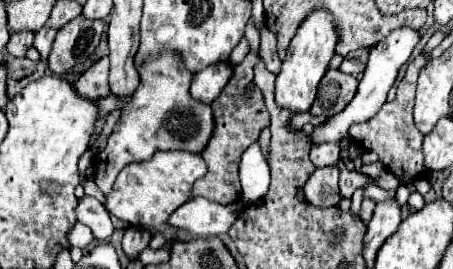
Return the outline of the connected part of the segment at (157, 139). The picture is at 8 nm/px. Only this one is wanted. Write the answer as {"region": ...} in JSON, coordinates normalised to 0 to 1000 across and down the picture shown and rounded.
{"region":[[[353,201],[353,216],[331,223],[327,238],[313,238],[305,253],[305,268],[309,268],[309,327],[291,349],[287,387],[278,387],[269,401],[269,439],[256,461],[252,491],[243,498],[234,558],[216,580],[216,617],[212,617],[208,677],[216,684],[216,699],[230,721],[238,721],[247,706],[247,691],[256,677],[256,654],[287,602],[331,595],[340,580],[340,565],[349,565],[349,558],[419,558],[419,565],[442,572],[450,558],[450,543],[459,535],[464,506],[468,506],[468,476],[472,476],[468,409],[464,409],[459,387],[442,387],[442,379],[419,364],[415,327],[419,327],[424,275],[406,253],[406,238],[397,230],[393,208],[384,208],[384,201]]]}

